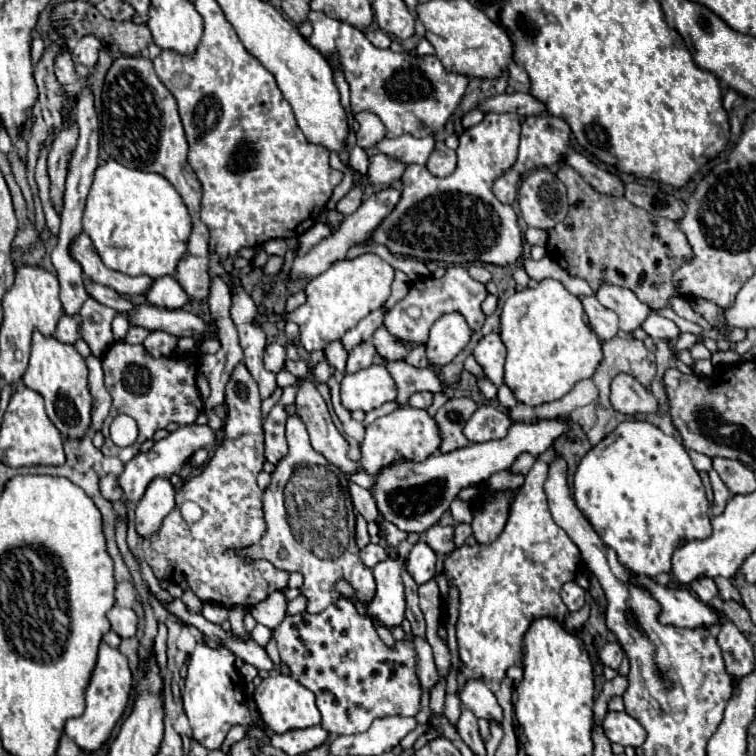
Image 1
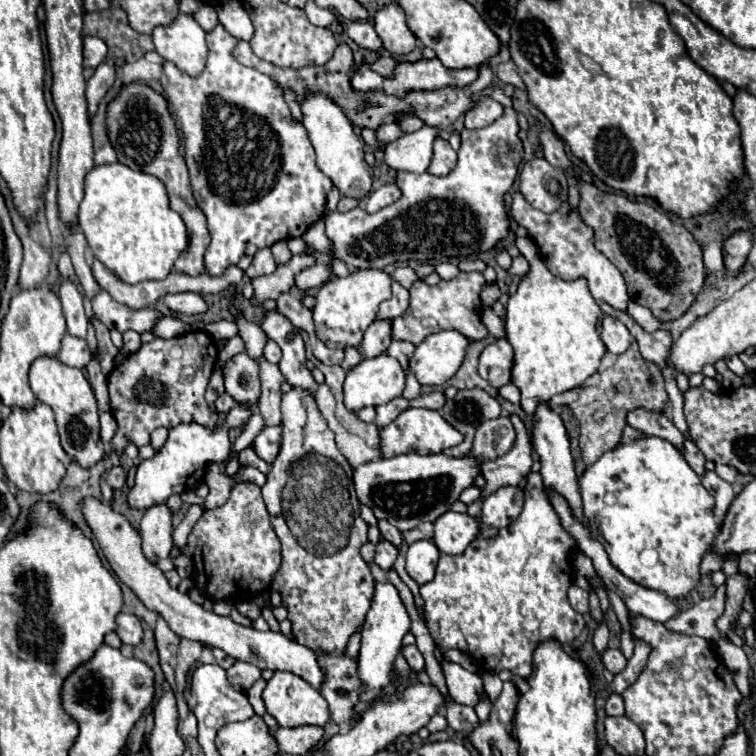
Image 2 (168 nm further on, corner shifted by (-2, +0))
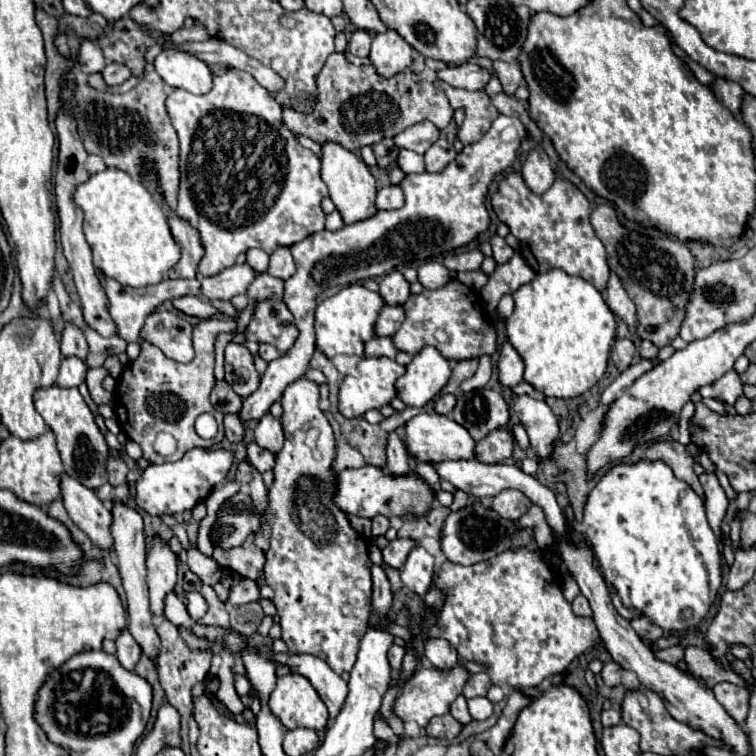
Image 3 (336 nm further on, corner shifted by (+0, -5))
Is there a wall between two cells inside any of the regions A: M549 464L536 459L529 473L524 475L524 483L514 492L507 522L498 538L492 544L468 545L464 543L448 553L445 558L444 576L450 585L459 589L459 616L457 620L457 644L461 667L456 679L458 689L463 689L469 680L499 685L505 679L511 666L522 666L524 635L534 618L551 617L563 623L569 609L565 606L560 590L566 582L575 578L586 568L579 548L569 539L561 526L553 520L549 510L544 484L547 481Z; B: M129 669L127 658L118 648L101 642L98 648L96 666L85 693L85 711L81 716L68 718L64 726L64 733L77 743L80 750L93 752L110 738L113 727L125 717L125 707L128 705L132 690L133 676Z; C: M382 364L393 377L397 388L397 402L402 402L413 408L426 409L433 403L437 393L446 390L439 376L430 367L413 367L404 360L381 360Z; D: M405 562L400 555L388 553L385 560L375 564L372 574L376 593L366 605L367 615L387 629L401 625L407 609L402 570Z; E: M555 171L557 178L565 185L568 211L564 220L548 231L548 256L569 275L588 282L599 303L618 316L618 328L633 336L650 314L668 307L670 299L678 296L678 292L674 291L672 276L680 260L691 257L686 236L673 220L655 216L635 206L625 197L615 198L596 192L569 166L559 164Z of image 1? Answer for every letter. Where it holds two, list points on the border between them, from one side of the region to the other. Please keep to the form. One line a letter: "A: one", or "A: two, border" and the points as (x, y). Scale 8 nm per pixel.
A: one
B: one
C: two, border (434, 394), (426, 390), (415, 391), (408, 398), (408, 404)
D: one
E: two, border (596, 293), (605, 283), (627, 287), (655, 311)

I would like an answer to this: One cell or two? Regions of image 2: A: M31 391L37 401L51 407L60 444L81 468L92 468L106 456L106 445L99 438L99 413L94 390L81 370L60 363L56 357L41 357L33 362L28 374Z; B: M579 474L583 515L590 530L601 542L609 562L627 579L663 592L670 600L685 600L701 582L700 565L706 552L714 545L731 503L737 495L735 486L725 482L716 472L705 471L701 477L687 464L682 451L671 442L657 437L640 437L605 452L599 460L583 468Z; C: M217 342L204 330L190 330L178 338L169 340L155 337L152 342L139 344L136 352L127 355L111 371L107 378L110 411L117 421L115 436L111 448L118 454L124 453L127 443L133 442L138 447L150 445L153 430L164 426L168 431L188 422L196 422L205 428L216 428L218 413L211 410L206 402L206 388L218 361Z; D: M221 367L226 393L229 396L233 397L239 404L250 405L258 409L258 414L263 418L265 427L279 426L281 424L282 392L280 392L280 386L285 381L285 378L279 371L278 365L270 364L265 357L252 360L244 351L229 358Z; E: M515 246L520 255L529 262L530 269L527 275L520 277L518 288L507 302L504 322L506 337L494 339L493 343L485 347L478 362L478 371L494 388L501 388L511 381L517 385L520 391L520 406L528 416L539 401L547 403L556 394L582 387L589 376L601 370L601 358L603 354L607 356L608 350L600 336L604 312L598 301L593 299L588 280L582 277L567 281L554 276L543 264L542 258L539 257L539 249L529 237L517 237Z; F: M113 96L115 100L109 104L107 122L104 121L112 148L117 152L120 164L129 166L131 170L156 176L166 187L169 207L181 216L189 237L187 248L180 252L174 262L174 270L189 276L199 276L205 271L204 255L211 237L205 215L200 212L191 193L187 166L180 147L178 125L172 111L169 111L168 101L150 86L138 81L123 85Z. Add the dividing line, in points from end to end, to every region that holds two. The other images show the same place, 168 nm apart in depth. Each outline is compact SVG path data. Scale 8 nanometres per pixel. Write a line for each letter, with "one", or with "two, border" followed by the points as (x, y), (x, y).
A: one
B: two, border (700, 477), (701, 485), (713, 500), (713, 517), (719, 524)
C: one
D: two, border (255, 361), (258, 363), (260, 382), (260, 396), (255, 406)
E: two, border (506, 337), (514, 352), (511, 369), (512, 380)
F: one

